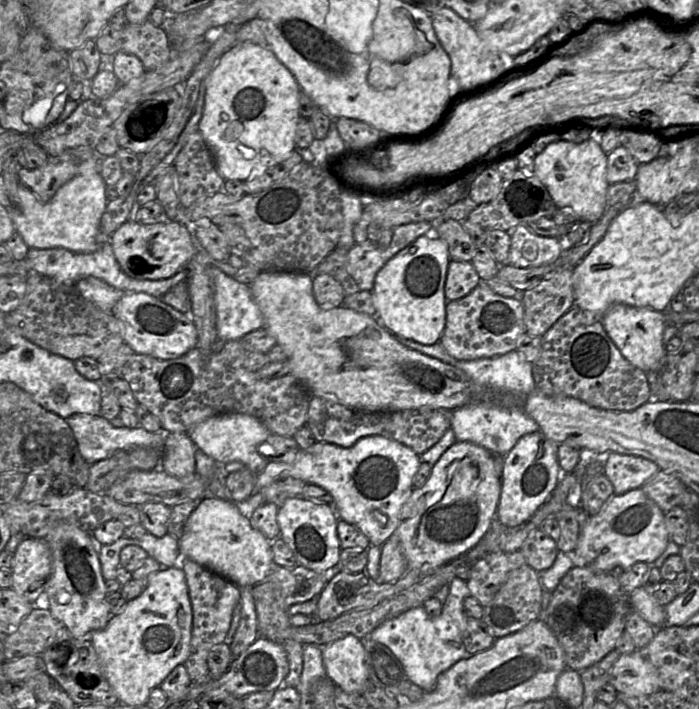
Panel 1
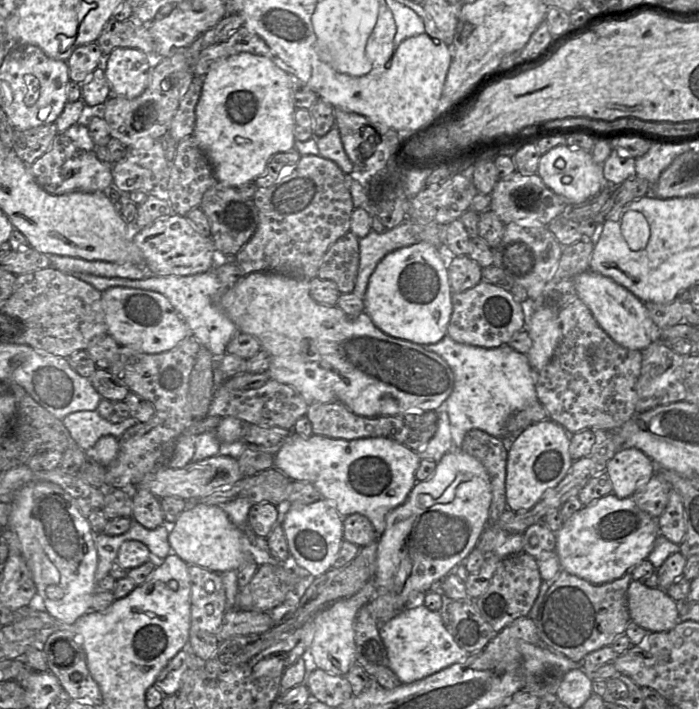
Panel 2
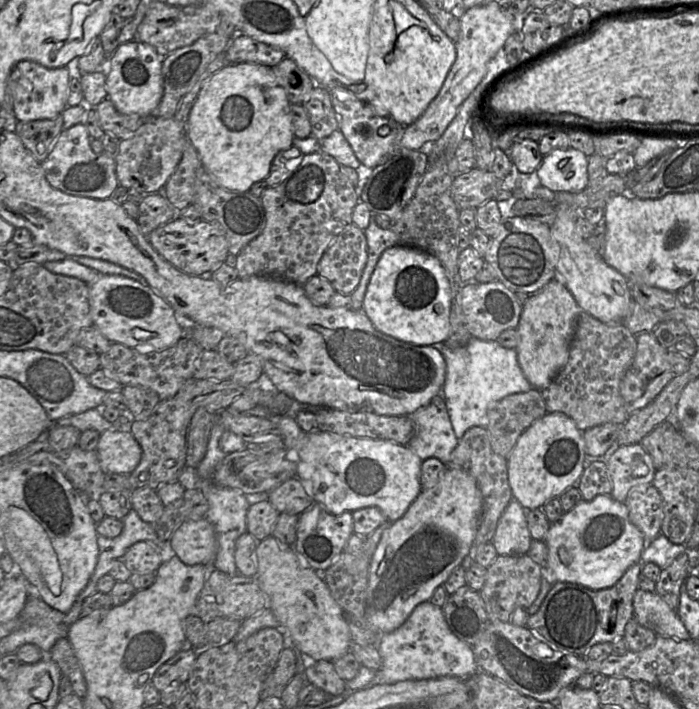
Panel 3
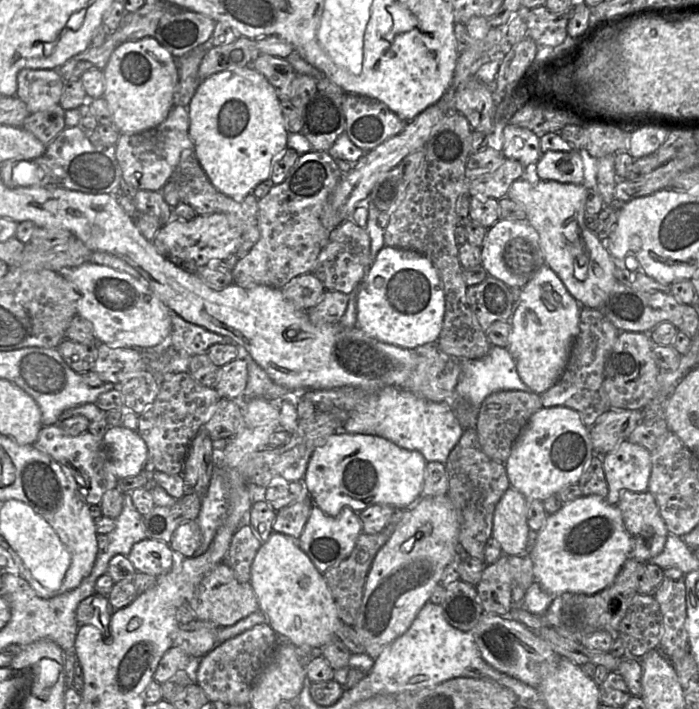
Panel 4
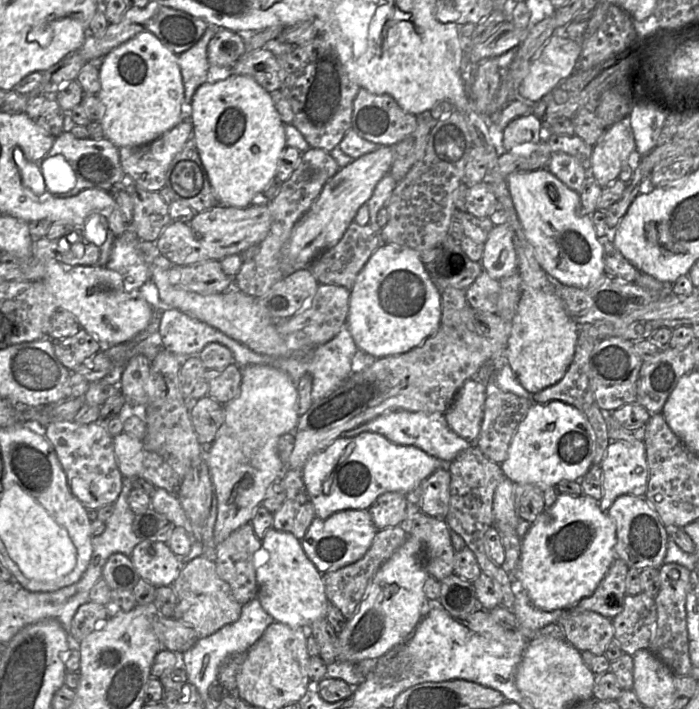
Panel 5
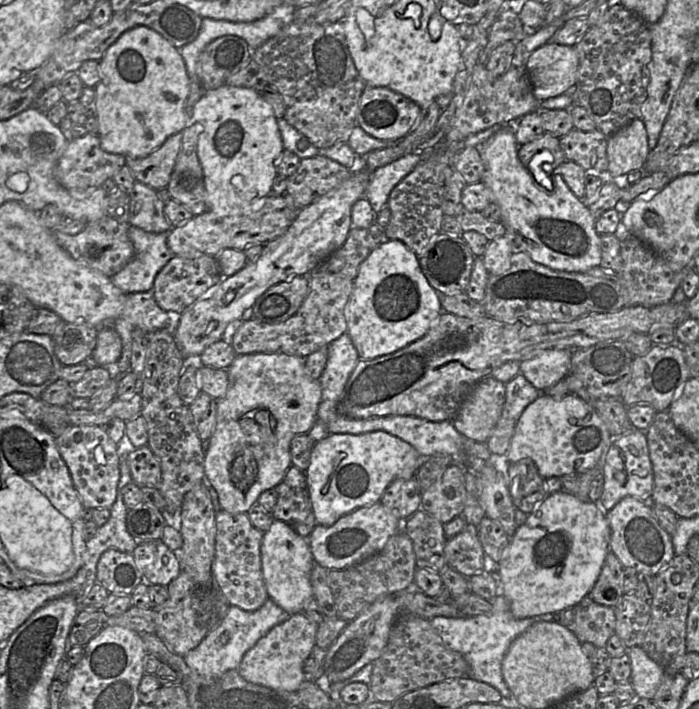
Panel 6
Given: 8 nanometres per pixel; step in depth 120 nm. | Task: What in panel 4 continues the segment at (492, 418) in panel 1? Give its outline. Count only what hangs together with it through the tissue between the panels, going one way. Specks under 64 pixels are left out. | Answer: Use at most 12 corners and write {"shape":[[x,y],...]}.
{"shape":[[507,348],[461,360],[454,398],[480,408],[490,394],[531,391]]}

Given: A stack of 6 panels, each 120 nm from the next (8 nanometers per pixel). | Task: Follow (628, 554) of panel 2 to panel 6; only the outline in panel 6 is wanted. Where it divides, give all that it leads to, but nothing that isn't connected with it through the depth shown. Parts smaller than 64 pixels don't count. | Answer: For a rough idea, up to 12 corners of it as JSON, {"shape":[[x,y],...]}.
{"shape":[[547,495],[497,565],[515,618],[594,587],[611,529],[594,502]]}

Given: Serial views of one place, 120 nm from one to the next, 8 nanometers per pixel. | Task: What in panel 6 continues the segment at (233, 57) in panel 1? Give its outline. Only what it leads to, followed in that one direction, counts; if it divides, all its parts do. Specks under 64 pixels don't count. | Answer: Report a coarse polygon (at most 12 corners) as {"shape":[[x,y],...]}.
{"shape":[[224,84],[191,109],[208,211],[259,211],[284,151],[271,105]]}

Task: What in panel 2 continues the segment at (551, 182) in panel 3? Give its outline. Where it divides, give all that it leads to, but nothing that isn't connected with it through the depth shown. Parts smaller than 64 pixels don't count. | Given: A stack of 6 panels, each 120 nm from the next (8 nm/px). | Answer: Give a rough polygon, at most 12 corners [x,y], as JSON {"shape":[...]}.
{"shape":[[568,145],[541,155],[537,174],[572,205],[605,187],[591,152]]}

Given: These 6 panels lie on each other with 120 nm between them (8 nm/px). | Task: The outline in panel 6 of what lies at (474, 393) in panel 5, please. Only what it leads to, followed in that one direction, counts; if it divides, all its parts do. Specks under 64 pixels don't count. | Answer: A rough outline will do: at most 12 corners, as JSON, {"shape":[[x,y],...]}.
{"shape":[[480,380],[452,423],[486,443],[505,403],[505,384]]}

